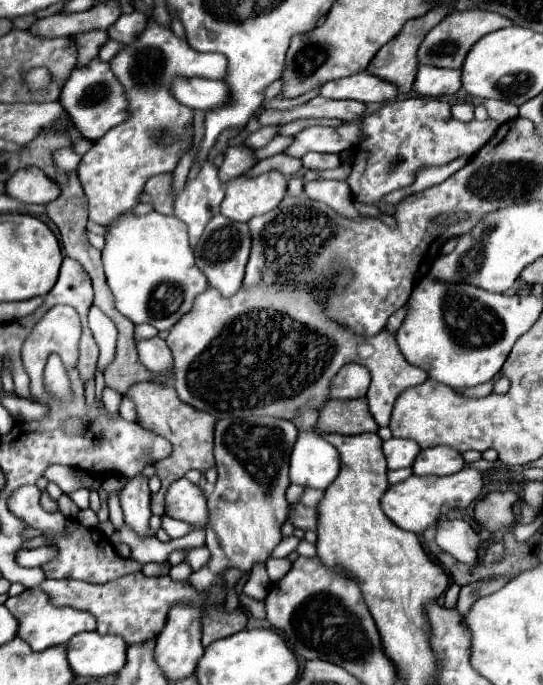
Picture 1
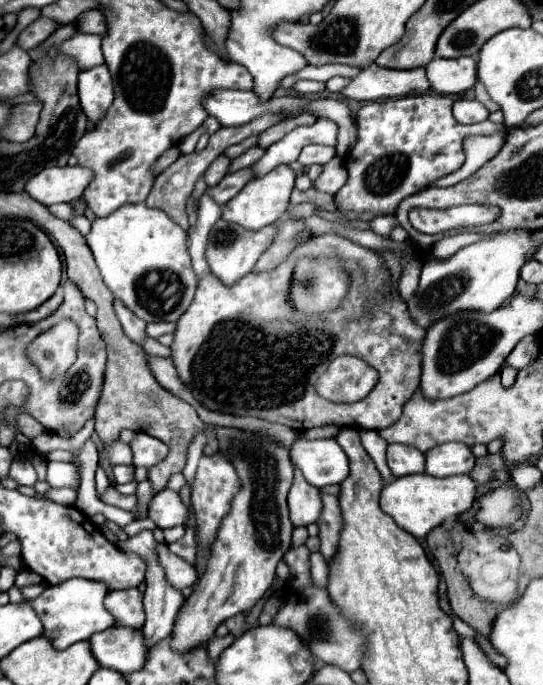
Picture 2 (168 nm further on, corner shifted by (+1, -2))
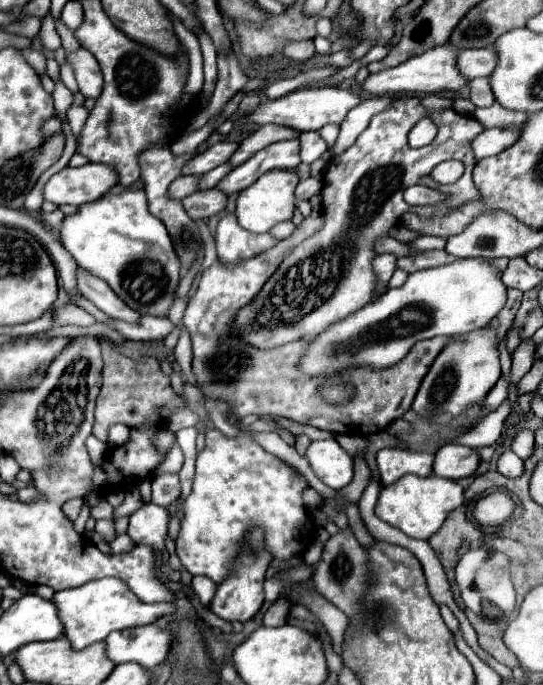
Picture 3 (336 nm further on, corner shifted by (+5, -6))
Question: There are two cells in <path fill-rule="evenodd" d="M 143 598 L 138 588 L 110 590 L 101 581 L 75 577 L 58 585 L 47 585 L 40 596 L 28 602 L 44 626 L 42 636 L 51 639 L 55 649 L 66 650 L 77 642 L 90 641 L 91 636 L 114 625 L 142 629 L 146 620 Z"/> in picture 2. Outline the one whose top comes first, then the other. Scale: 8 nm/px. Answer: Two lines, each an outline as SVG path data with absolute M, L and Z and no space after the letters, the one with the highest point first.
M75 577L58 585L47 585L40 596L28 602L44 626L42 636L51 639L55 649L66 650L72 644L90 641L94 634L116 625L115 617L104 606L109 591L107 584L101 581Z
M138 588L111 590L105 597L104 606L115 617L117 626L142 629L146 620L143 598Z

